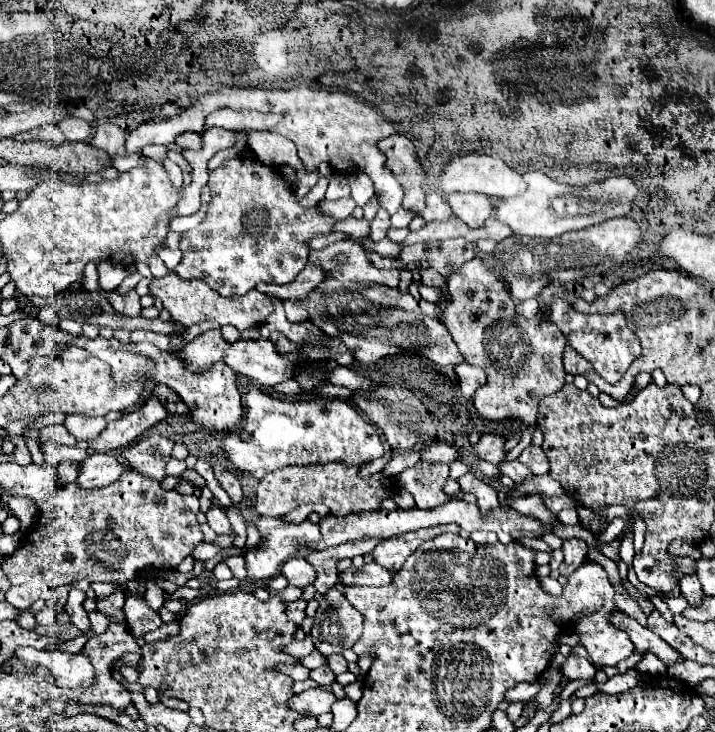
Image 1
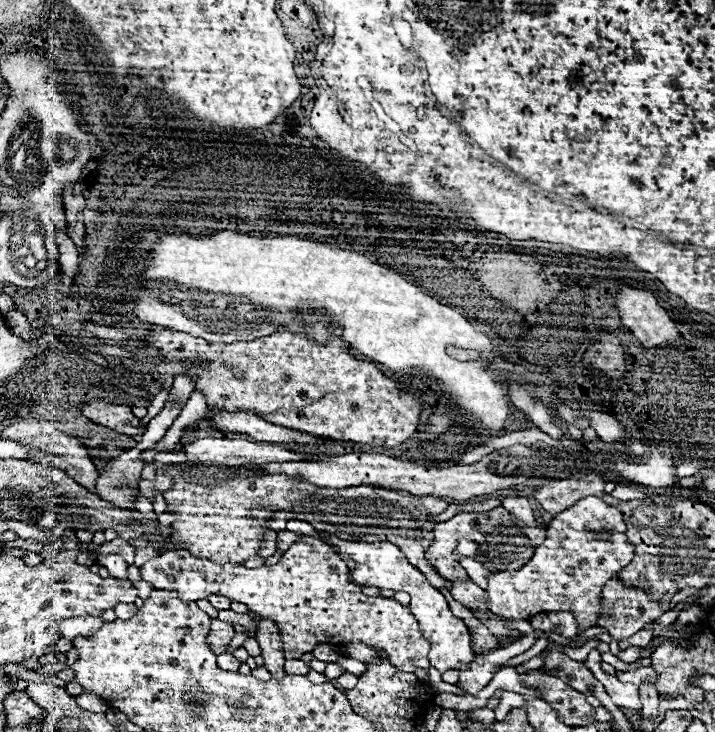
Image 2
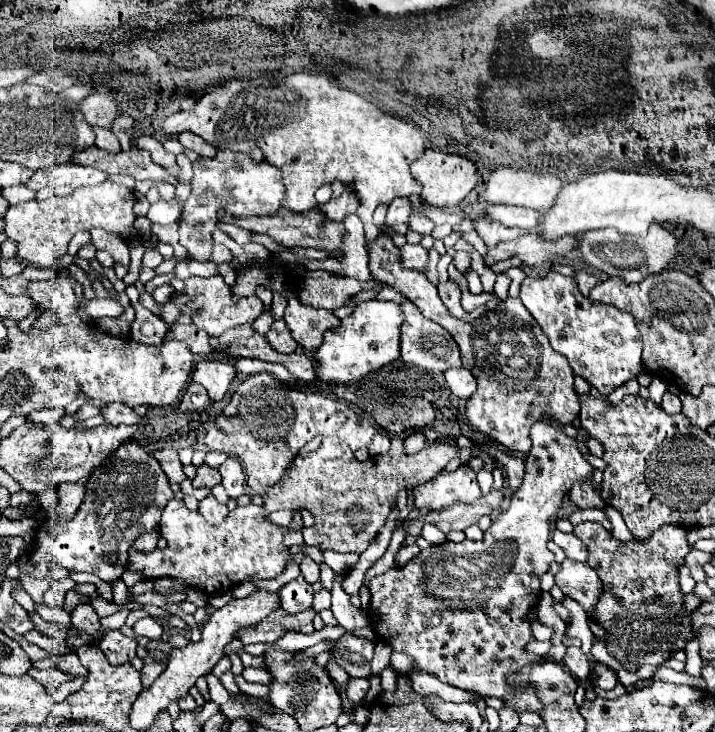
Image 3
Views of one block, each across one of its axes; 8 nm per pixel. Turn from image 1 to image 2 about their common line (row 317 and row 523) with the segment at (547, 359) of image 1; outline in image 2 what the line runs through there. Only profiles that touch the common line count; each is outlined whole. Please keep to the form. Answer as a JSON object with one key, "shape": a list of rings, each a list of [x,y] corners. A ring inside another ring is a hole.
{"shape":[[[502,506],[488,510],[488,512],[478,512],[478,514],[456,514],[448,522],[436,524],[434,526],[434,542],[426,550],[426,556],[428,556],[430,564],[434,566],[434,570],[438,570],[442,574],[442,578],[446,578],[446,580],[468,578],[464,568],[454,558],[454,548],[460,538],[466,538],[466,540],[480,544],[482,554],[478,556],[478,560],[486,562],[490,572],[518,570],[520,566],[524,566],[532,558],[534,548],[542,542],[542,538],[546,538],[546,528],[542,528],[542,526],[528,528],[520,520],[516,520],[508,510],[504,510]]]}

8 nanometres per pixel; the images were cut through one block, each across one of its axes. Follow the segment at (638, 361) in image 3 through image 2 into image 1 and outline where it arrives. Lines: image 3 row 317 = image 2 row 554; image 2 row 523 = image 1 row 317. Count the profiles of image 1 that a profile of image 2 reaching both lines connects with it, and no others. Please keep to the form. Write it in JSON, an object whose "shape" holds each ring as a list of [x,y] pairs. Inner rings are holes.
{"shape":[[[554,298],[550,306],[550,320],[560,328],[560,332],[566,336],[568,344],[580,352],[594,370],[610,384],[616,384],[624,372],[630,368],[630,364],[640,356],[640,340],[638,336],[626,326],[624,314],[580,314],[576,312],[568,302],[562,298]]]}

